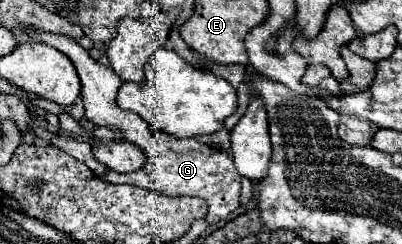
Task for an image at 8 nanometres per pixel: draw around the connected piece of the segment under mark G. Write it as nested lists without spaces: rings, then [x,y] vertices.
[[[23,24],[19,26],[19,30],[35,42],[43,42],[43,44],[57,48],[75,64],[79,78],[81,78],[81,98],[83,98],[83,106],[85,106],[85,118],[89,122],[93,122],[95,126],[117,130],[125,142],[131,142],[145,152],[147,162],[137,172],[119,174],[107,170],[105,174],[99,176],[101,179],[113,184],[139,186],[145,190],[167,194],[167,196],[201,196],[207,200],[206,220],[209,224],[217,224],[217,222],[225,220],[229,214],[233,214],[241,206],[239,204],[241,176],[233,166],[233,158],[231,158],[229,150],[211,148],[203,142],[197,142],[195,138],[175,140],[175,138],[155,134],[143,122],[143,118],[139,118],[135,112],[121,110],[117,106],[115,96],[117,96],[117,90],[121,86],[119,76],[109,66],[103,66],[97,60],[93,60],[83,46],[79,46],[75,40],[71,40],[65,34],[49,34],[49,32],[35,30],[33,26],[23,26]]]

